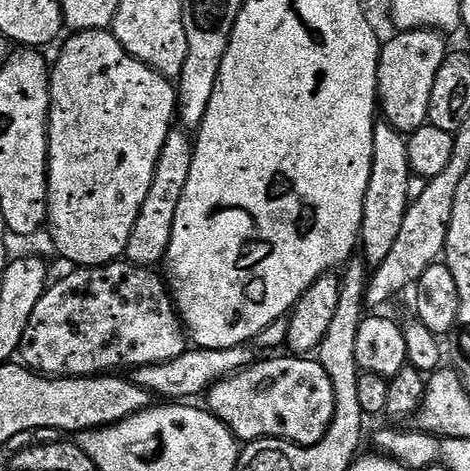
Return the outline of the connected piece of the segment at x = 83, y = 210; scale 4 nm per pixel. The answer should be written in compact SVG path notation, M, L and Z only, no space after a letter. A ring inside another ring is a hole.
M91 30L90 32L73 32L70 40L61 48L61 53L51 64L51 75L49 78L49 218L47 226L51 230L51 238L59 250L60 254L74 267L96 268L99 265L105 265L118 261L125 253L127 242L131 238L131 232L134 230L135 218L139 218L139 210L143 210L143 201L147 198L147 190L151 190L151 178L155 178L155 166L159 162L159 154L163 150L163 142L167 142L167 134L170 128L175 124L175 113L177 111L177 90L174 81L167 76L160 76L154 68L147 67L142 60L137 60L131 53L125 49L109 30Z

